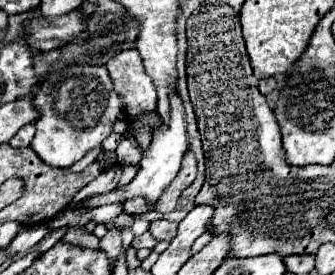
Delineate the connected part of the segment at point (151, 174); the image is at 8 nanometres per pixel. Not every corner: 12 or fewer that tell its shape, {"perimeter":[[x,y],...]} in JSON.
{"perimeter":[[171,95],[171,119],[153,135],[135,179],[93,195],[91,207],[143,197],[155,209],[187,151],[185,113]]}

